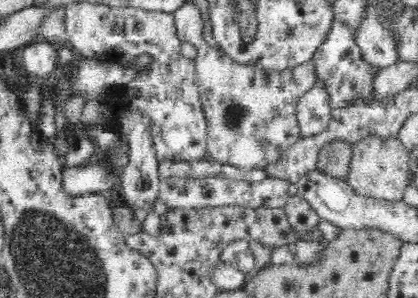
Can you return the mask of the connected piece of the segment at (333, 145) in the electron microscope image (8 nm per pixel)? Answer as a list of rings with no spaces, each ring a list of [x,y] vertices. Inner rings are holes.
[[[347,139],[326,141],[319,149],[317,167],[344,180],[349,170],[351,153],[351,143]]]

